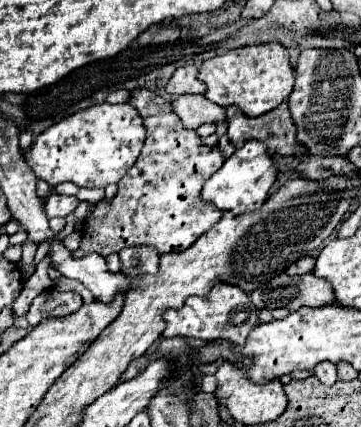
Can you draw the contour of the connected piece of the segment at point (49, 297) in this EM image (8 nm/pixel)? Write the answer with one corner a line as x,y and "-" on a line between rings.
47,289
39,297
33,299
33,303
27,311
27,319
29,319
29,325
35,327
37,323
41,323
43,319
49,319
49,317
67,317
67,315
75,313
81,305
83,305
81,295
77,295
73,291
61,293
57,289

